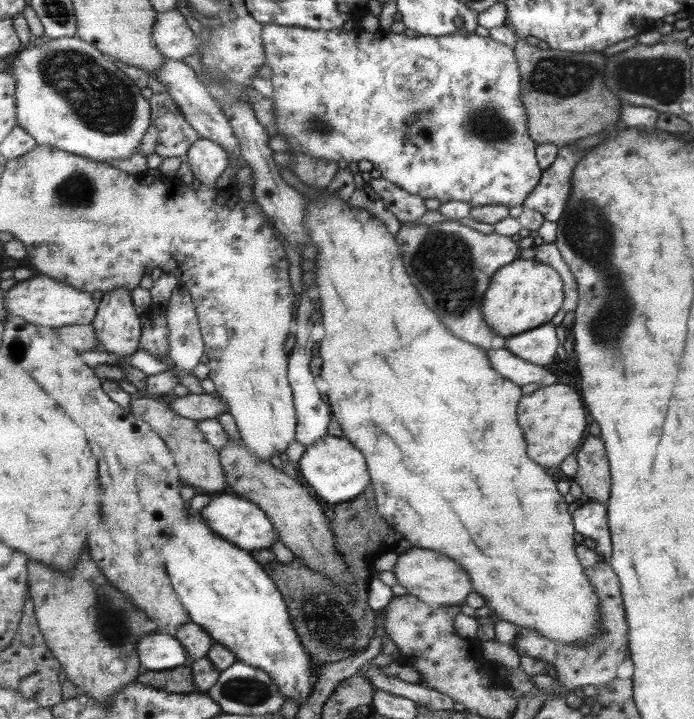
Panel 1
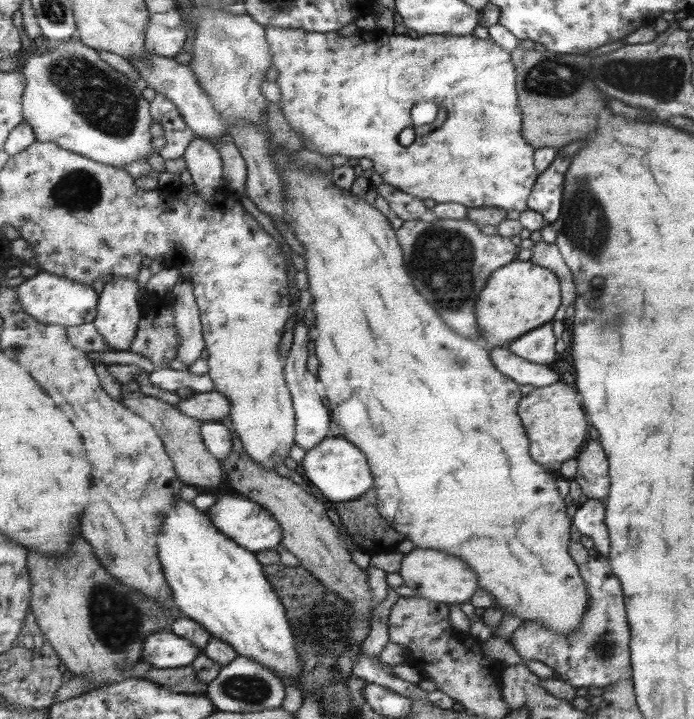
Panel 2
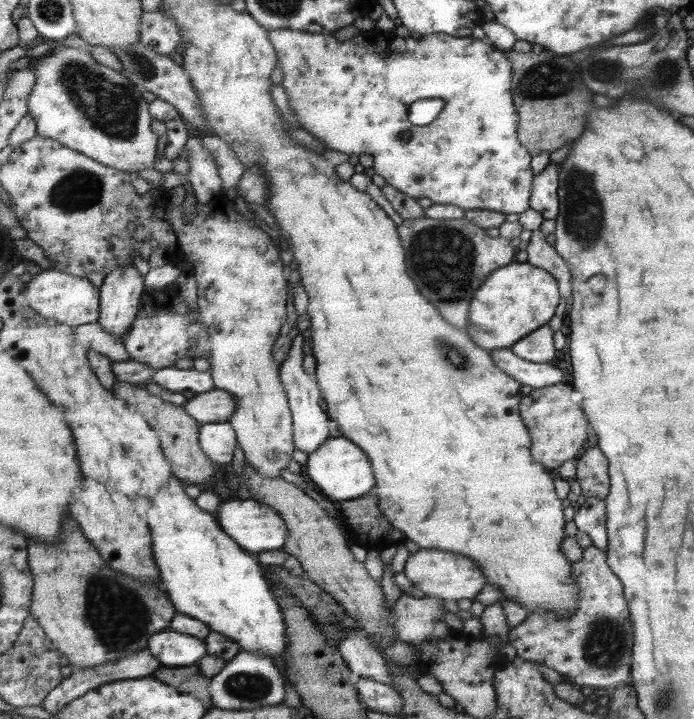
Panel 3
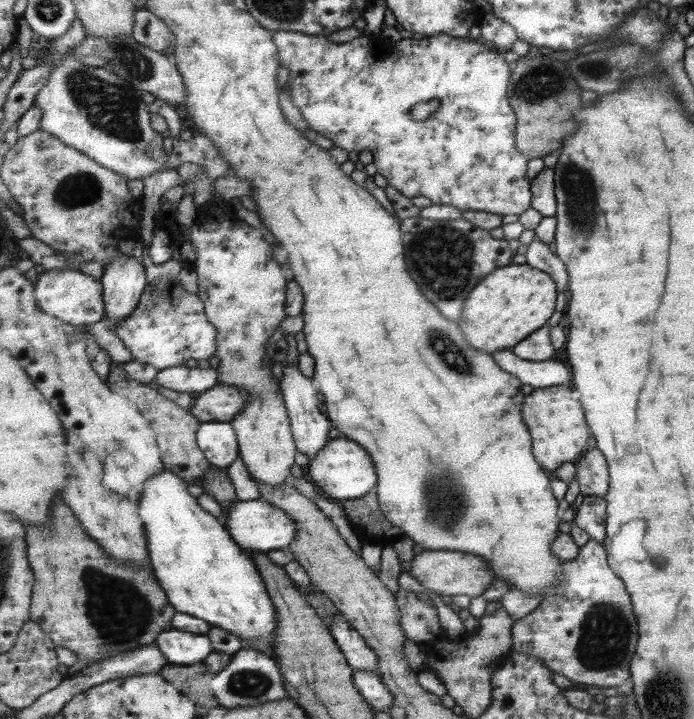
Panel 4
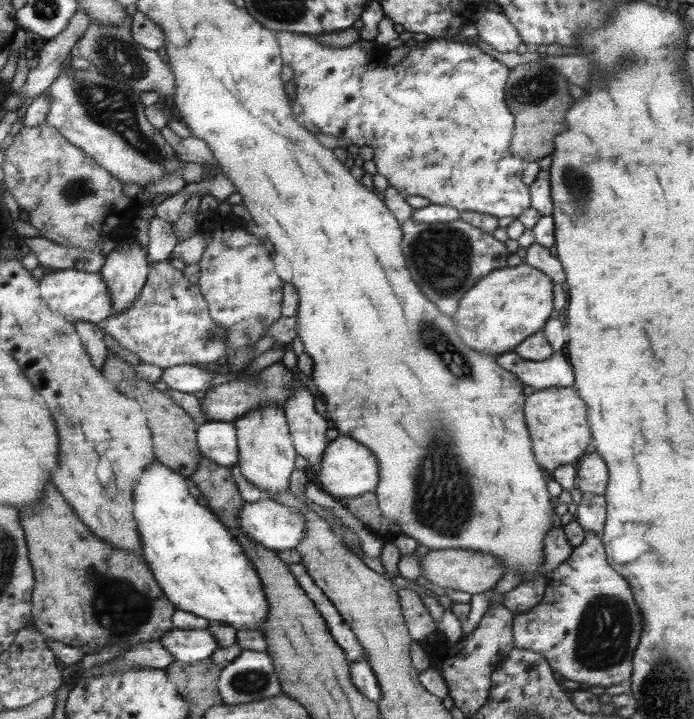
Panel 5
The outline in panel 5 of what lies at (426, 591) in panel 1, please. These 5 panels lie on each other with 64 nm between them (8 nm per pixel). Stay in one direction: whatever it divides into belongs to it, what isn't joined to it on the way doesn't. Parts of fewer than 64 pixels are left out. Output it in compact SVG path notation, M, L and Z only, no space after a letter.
M462 548L429 550L420 559L420 563L422 564L421 577L424 577L433 585L433 590L444 595L447 595L451 589L470 592L471 594L484 593L493 588L495 582L506 572L502 562L489 553Z

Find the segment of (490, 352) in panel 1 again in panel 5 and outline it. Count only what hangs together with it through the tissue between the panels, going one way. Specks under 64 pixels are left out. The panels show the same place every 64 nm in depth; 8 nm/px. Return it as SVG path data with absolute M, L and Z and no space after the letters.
M513 351L494 358L504 369L512 372L516 377L519 376L518 379L523 380L523 384L537 390L547 386L567 388L573 384L574 369L561 352L553 353L549 358L540 361L524 359Z

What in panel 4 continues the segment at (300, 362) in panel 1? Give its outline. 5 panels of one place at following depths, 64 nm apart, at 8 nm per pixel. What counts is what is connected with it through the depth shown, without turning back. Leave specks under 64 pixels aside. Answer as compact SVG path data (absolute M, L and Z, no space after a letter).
M284 363L284 375L280 383L280 393L285 401L287 416L290 416L290 431L294 435L295 448L307 458L313 458L328 441L328 430L331 427L328 418L319 411L317 404L321 399L312 379L305 378L296 367L296 364L287 365Z

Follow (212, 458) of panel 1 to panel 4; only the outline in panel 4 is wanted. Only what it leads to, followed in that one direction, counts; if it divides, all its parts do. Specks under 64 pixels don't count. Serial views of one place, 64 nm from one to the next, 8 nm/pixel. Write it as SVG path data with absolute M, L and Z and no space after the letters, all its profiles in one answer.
M111 363L105 383L115 393L127 397L133 401L146 415L152 424L153 431L157 437L159 456L161 456L163 469L167 469L183 480L196 482L203 472L209 470L210 462L197 445L197 430L199 420L186 409L179 408L172 400L161 396L157 390L147 387L145 383L131 380L126 372L120 367L120 363Z

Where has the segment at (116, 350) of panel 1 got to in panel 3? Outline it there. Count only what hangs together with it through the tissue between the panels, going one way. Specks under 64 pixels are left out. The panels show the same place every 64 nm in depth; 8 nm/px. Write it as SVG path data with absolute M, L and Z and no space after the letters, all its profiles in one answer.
M134 266L114 268L104 276L99 290L100 315L96 323L103 332L122 340L141 306L143 277Z

